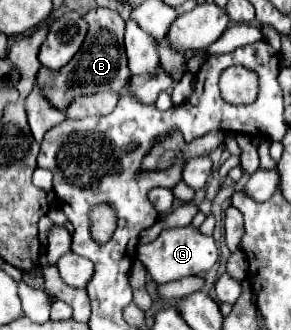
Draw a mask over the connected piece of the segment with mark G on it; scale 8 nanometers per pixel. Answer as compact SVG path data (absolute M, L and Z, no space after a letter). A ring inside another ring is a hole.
M189 224L183 228L165 228L153 242L139 246L137 258L145 264L155 282L173 282L177 278L197 276L209 270L217 262L217 246L213 236L205 236Z

